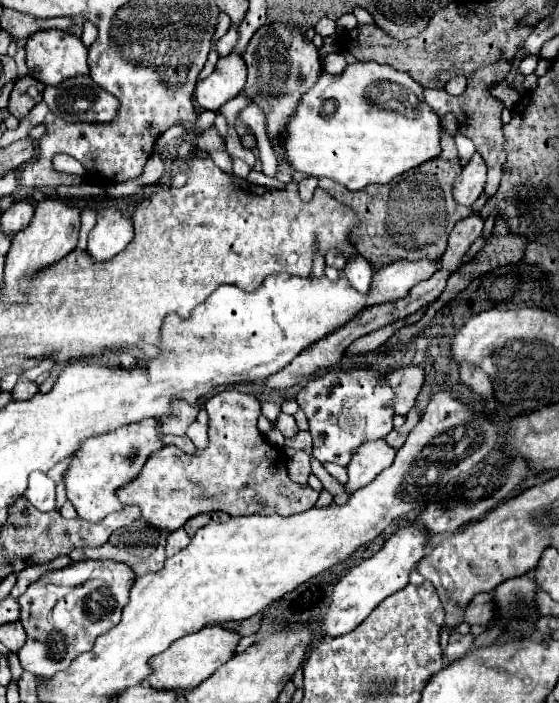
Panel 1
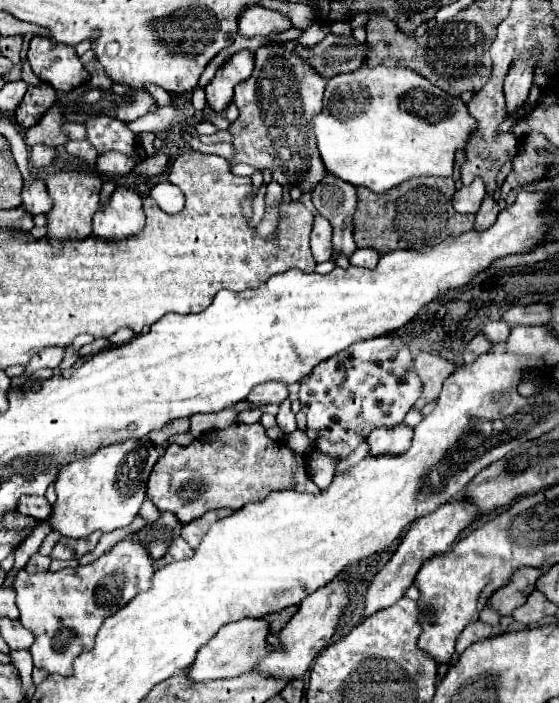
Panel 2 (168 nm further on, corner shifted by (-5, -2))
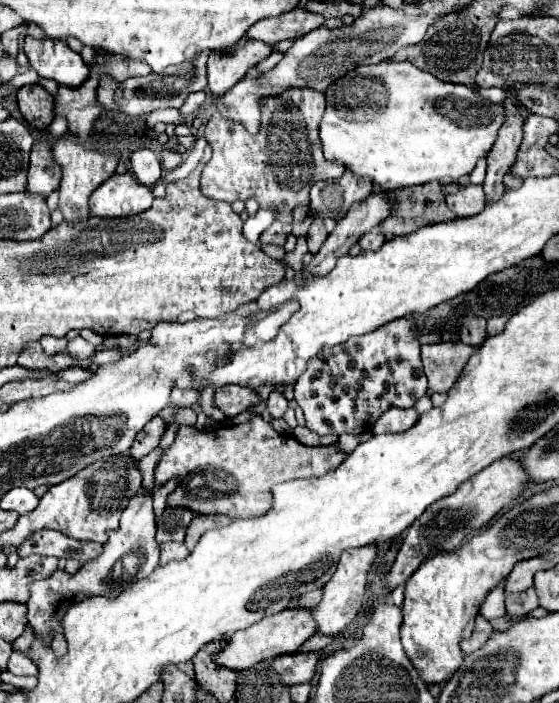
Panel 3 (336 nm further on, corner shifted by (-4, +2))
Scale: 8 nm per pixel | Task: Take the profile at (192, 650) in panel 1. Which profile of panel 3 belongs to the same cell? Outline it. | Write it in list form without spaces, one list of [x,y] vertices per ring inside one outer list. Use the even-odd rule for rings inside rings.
[[[294,607],[294,609],[284,609],[280,613],[274,615],[266,615],[262,617],[258,623],[236,631],[232,635],[228,635],[230,643],[226,645],[226,649],[222,649],[220,653],[214,655],[214,661],[218,665],[230,667],[234,671],[242,671],[246,667],[252,667],[260,661],[270,661],[278,655],[294,655],[300,651],[300,647],[316,633],[316,623],[312,617],[314,607]]]

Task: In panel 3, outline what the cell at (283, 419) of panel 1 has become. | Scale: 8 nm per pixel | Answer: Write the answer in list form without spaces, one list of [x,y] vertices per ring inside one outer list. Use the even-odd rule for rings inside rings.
[[[272,391],[270,397],[268,397],[266,407],[268,407],[268,413],[270,413],[274,419],[278,419],[278,417],[282,417],[284,411],[288,409],[288,401],[284,399],[284,395],[282,395],[280,391]]]

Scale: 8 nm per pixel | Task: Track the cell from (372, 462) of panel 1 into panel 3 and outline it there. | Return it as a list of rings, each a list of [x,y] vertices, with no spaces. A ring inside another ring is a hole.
[[[390,409],[386,411],[374,425],[374,433],[400,433],[408,431],[416,421],[418,421],[418,411],[416,409]]]

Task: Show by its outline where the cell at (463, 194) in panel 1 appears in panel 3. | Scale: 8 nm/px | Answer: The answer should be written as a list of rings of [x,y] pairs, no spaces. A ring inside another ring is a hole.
[[[470,185],[458,189],[458,193],[454,195],[446,195],[446,205],[458,217],[472,217],[484,209],[486,195],[482,191],[482,185]]]

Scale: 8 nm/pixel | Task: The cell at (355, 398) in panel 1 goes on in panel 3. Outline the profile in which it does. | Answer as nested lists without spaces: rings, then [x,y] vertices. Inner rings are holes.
[[[406,317],[378,327],[374,335],[348,339],[338,347],[330,347],[330,351],[322,351],[318,359],[310,359],[310,367],[298,377],[298,383],[294,383],[294,399],[304,411],[310,431],[318,435],[362,435],[370,431],[378,417],[390,407],[414,407],[414,403],[426,395],[426,389],[416,323]]]

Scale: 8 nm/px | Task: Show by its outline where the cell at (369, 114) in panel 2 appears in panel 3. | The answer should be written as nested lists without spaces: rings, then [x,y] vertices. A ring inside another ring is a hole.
[[[382,61],[378,65],[360,65],[354,71],[350,71],[348,75],[344,75],[340,81],[336,81],[328,87],[328,91],[326,91],[326,113],[324,113],[322,125],[320,125],[320,139],[322,139],[322,149],[324,149],[326,159],[340,159],[356,175],[368,175],[370,179],[374,179],[374,185],[382,187],[384,191],[394,191],[394,189],[400,189],[400,187],[412,187],[412,185],[422,185],[422,183],[430,183],[430,181],[458,181],[460,177],[470,175],[472,169],[476,167],[476,161],[480,157],[486,157],[490,147],[494,145],[494,141],[498,137],[498,129],[504,123],[504,113],[506,113],[504,105],[490,103],[488,99],[482,99],[478,95],[478,91],[472,89],[472,87],[440,81],[434,75],[414,67],[410,61],[402,61],[402,63]]]

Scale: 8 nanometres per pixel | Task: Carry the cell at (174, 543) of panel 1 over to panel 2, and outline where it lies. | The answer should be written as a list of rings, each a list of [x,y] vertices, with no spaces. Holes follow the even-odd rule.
[[[177,537],[177,539],[171,543],[169,551],[165,553],[163,561],[165,561],[165,563],[173,563],[173,561],[179,561],[179,559],[187,559],[187,557],[191,557],[191,555],[193,555],[193,549],[189,547],[189,543],[187,543],[183,537]]]

